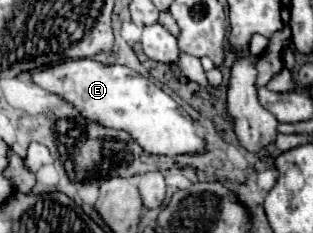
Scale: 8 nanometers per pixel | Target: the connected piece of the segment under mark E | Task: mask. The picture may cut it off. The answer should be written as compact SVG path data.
M92 58L64 60L54 68L34 72L32 82L62 96L84 118L114 130L128 132L142 150L150 154L194 154L204 152L204 140L194 132L194 122L156 84L120 64L102 64Z

